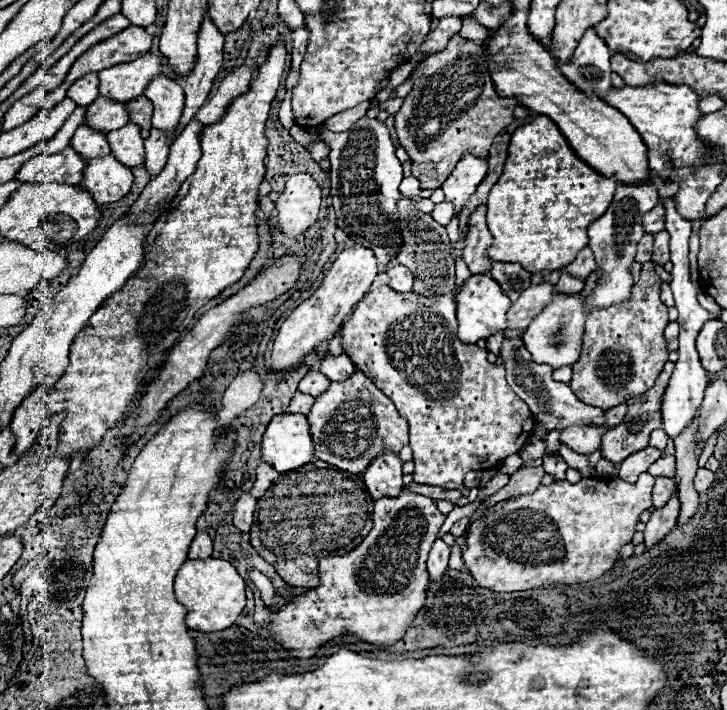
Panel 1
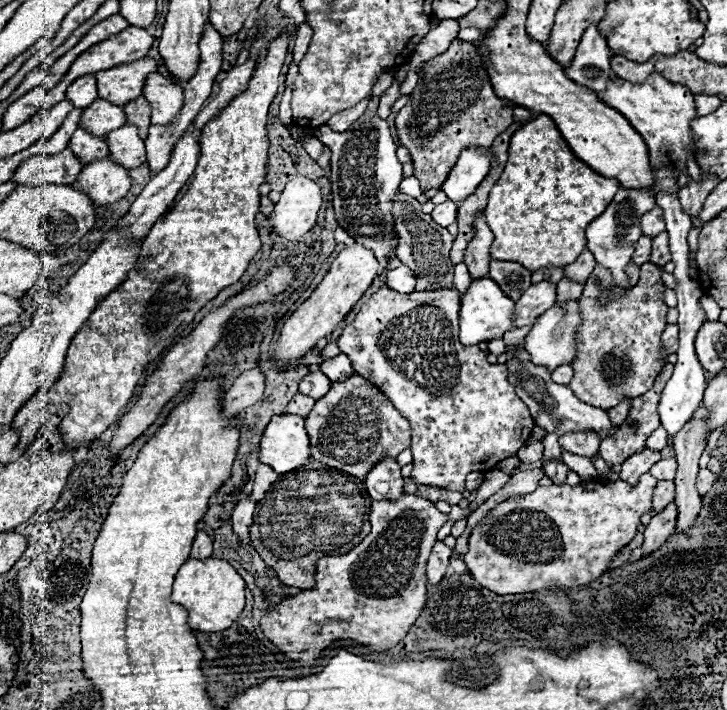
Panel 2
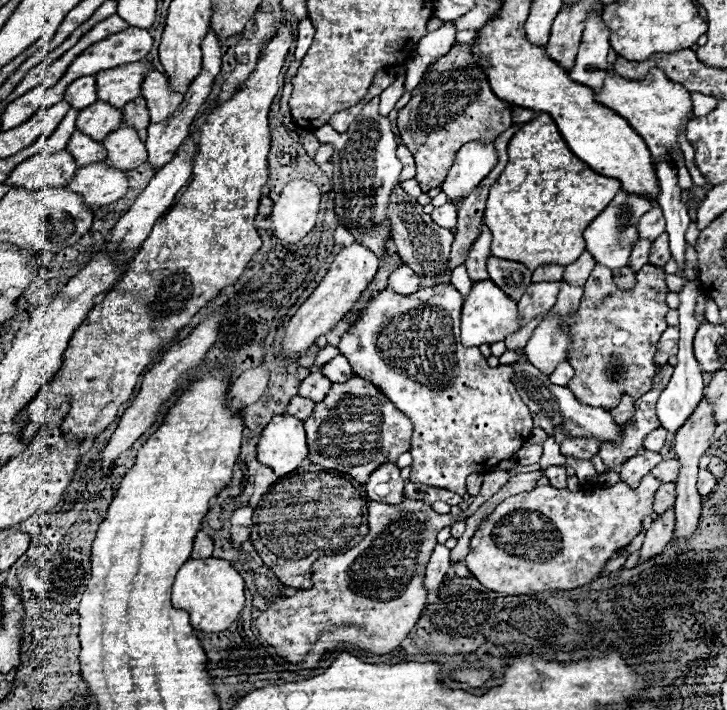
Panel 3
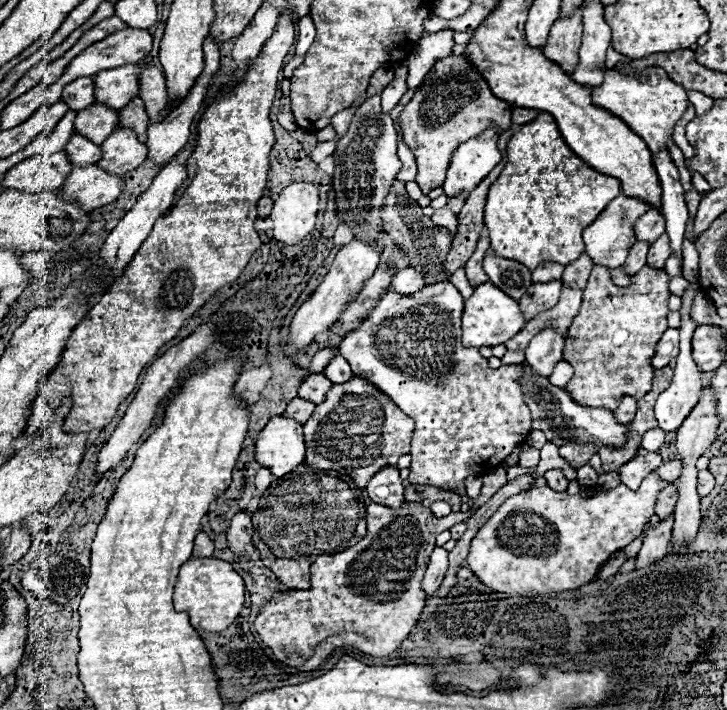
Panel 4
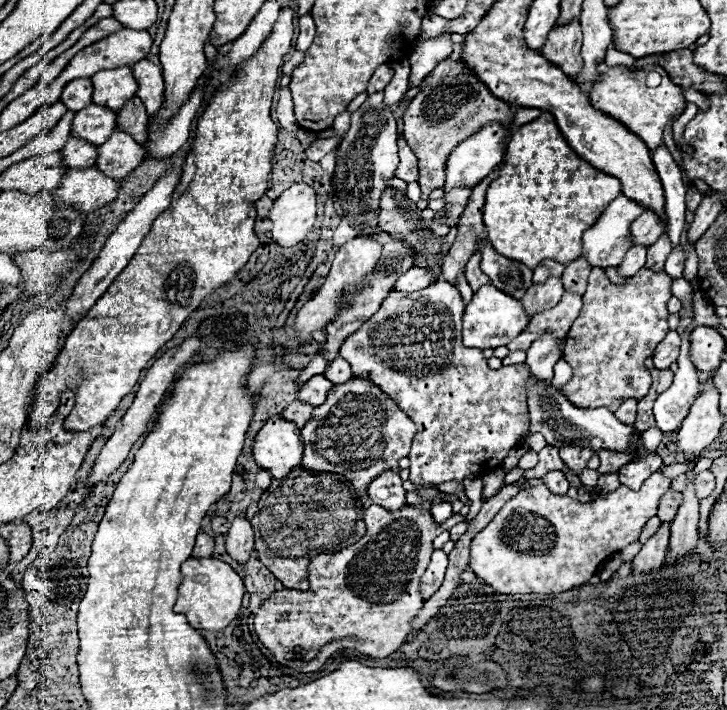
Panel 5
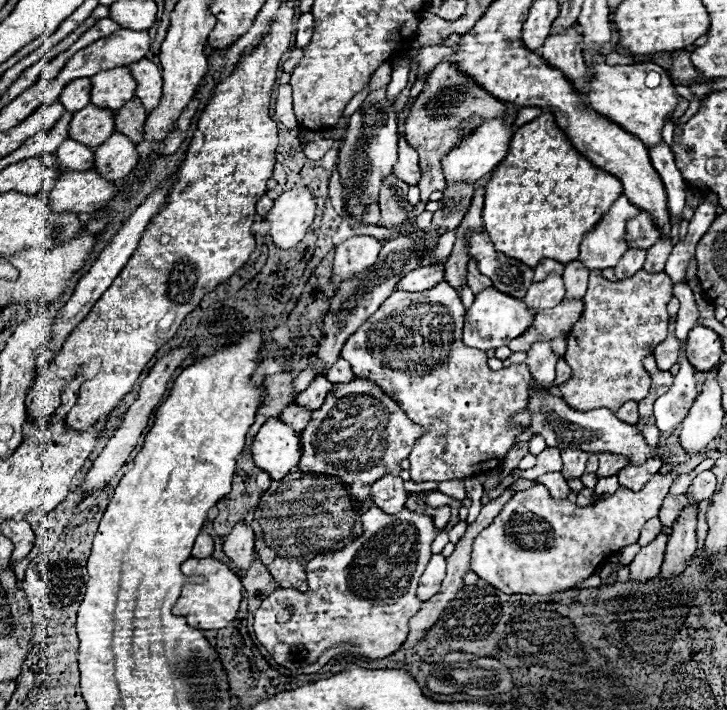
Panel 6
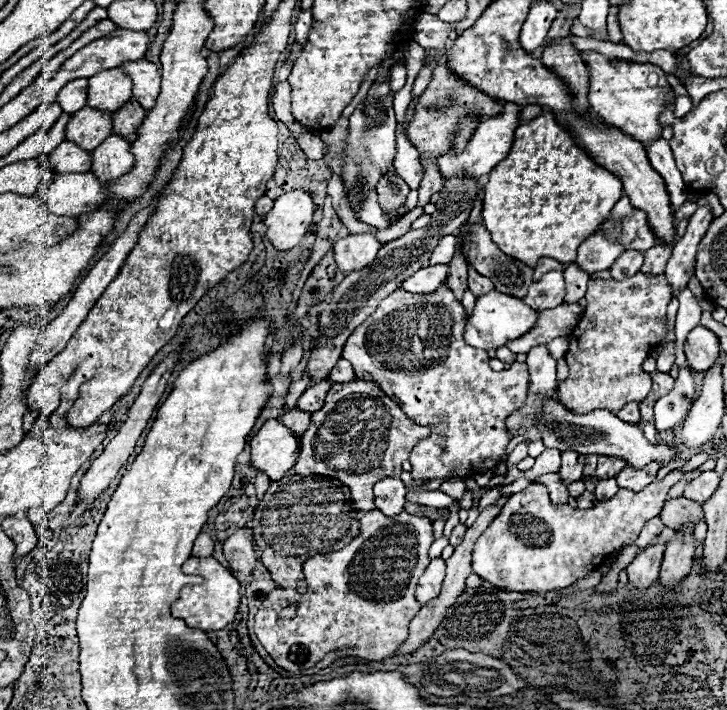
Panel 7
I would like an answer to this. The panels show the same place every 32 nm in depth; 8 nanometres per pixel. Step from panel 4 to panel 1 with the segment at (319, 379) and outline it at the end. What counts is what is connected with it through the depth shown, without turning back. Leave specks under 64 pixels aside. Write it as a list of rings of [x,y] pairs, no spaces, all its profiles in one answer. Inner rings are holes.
[[[308,372],[302,380],[300,380],[300,392],[306,392],[310,396],[318,396],[322,392],[326,392],[330,380],[326,376],[322,376],[320,372]]]

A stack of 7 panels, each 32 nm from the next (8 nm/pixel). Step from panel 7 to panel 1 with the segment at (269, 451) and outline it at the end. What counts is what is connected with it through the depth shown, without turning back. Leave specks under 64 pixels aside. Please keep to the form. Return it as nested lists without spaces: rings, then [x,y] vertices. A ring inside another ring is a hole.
[[[274,416],[262,438],[262,460],[272,464],[278,472],[288,472],[314,462],[314,458],[316,456],[308,416]]]

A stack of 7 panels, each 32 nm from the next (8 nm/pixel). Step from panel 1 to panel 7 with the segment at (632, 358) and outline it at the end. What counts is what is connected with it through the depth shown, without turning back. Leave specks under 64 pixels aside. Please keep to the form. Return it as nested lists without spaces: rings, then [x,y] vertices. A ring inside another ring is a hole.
[[[638,272],[626,280],[602,280],[592,276],[586,300],[588,304],[584,314],[570,334],[566,352],[570,376],[558,384],[558,400],[562,400],[564,406],[576,414],[592,412],[596,408],[606,408],[616,414],[626,402],[640,402],[650,392],[652,380],[650,374],[642,370],[642,362],[666,338],[666,306],[672,300],[672,286],[664,274],[646,276]]]

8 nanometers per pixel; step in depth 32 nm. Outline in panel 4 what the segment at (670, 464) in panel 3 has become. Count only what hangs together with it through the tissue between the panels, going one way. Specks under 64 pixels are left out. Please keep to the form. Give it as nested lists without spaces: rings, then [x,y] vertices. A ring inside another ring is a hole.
[[[670,460],[670,462],[662,462],[656,470],[654,470],[654,474],[658,474],[662,480],[666,480],[666,482],[674,482],[678,476],[680,476],[680,472],[682,472],[682,464],[678,462],[678,460]]]

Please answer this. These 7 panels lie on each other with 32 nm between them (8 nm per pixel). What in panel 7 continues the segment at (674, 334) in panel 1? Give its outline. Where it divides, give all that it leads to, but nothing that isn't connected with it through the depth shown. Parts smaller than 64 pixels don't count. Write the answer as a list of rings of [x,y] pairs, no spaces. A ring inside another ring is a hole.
[[[676,340],[666,342],[663,346],[656,349],[656,368],[658,372],[670,372],[670,368],[674,366],[676,358]]]

